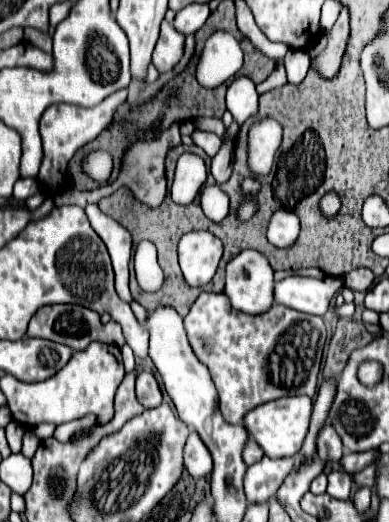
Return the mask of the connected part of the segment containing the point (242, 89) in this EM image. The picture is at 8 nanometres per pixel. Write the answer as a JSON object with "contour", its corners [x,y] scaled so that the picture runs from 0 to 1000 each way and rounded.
{"contour":[[[632,146],[602,149],[602,157],[591,161],[586,180],[581,180],[581,203],[612,238],[622,238],[632,226],[653,222],[663,215],[658,161]]]}

